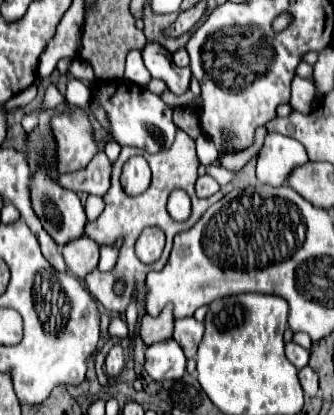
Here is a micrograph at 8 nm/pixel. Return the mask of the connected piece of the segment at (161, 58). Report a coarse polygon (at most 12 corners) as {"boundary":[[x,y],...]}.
{"boundary":[[155,42],[143,48],[151,78],[165,82],[175,94],[177,68],[167,52],[155,54]]}

